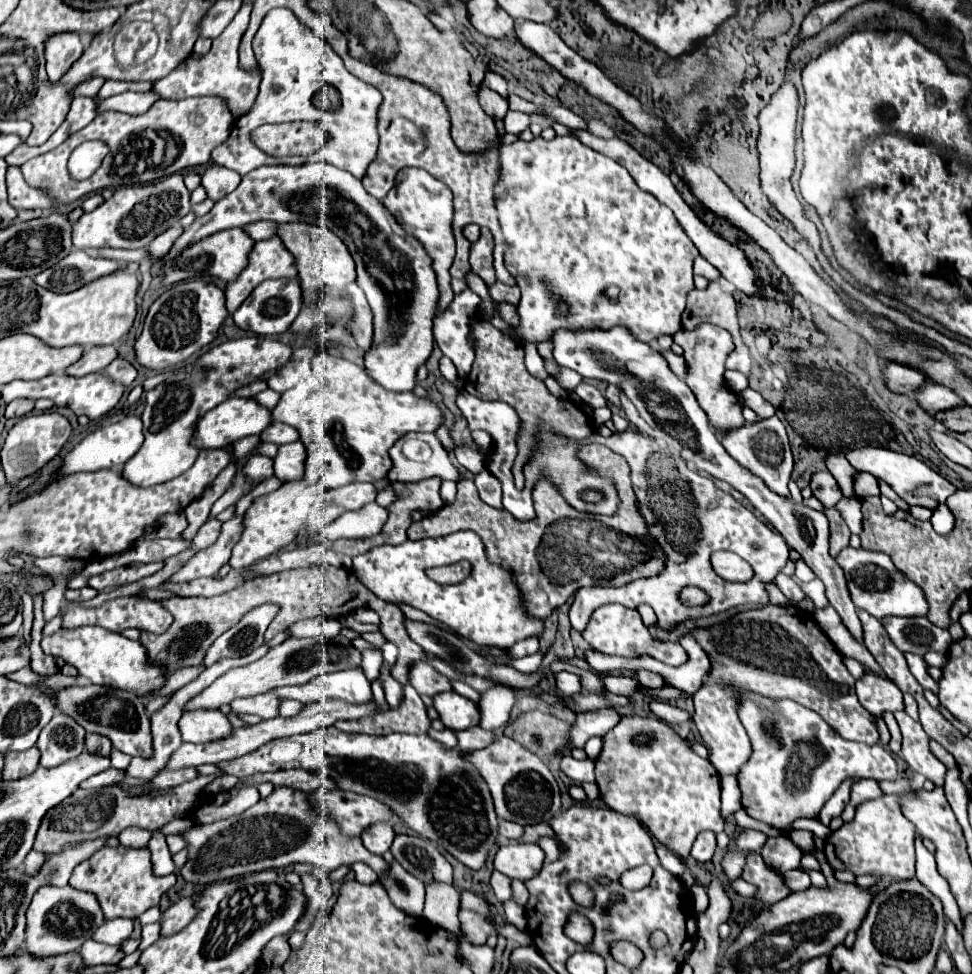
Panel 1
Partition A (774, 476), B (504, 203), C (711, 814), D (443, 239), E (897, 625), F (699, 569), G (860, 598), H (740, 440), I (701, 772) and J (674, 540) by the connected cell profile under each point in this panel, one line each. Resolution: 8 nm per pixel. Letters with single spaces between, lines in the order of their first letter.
A H
B
C I
D
E
F J
G

